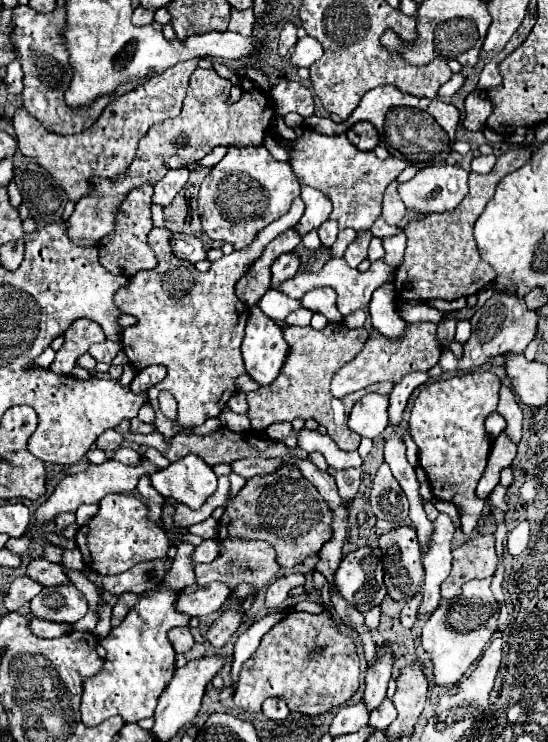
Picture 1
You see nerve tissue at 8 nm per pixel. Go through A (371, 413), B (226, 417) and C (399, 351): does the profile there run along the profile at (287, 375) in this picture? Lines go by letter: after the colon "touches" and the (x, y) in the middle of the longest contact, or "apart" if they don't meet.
A: touches (353, 406)
B: touches (249, 421)
C: touches (347, 363)

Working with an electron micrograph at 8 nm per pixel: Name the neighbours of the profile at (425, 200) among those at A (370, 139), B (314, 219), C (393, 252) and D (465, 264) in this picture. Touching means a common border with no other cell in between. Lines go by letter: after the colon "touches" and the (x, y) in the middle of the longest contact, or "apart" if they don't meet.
A: apart
B: apart
C: apart
D: touches (456, 205)

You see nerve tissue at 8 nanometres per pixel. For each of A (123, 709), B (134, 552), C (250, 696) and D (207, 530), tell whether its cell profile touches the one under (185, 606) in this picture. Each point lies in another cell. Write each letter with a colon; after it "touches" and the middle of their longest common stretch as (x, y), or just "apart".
A: touches (177, 610)
B: apart
C: apart
D: apart

